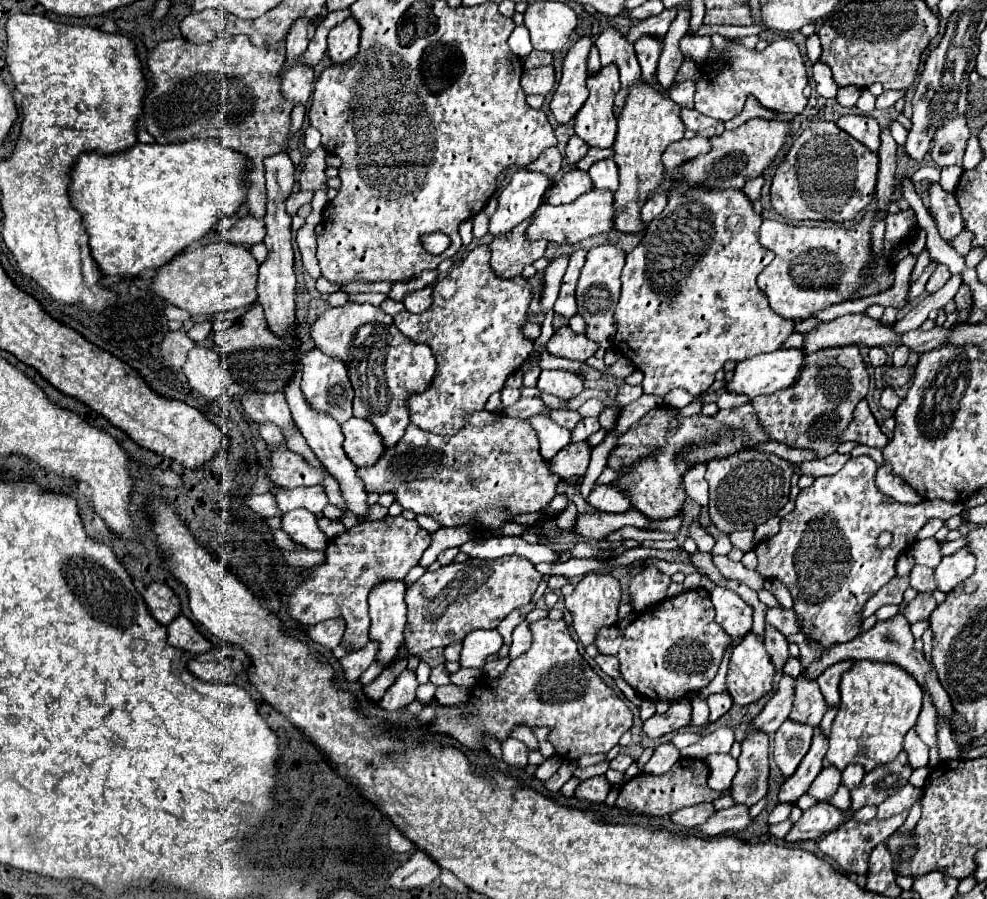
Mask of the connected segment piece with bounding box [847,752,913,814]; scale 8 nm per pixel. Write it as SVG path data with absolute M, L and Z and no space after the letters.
M901 752L893 762L873 768L867 772L857 788L851 790L851 806L849 814L855 814L867 804L881 804L889 794L909 782L913 768L907 764L907 754Z

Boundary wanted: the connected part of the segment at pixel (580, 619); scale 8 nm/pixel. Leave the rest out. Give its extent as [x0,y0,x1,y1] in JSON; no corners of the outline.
[565,574,621,646]

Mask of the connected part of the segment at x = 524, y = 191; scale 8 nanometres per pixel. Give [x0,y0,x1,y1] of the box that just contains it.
[489,172,553,236]

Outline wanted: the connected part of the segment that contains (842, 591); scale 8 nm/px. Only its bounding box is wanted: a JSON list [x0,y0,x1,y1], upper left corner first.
[755,456,963,648]

